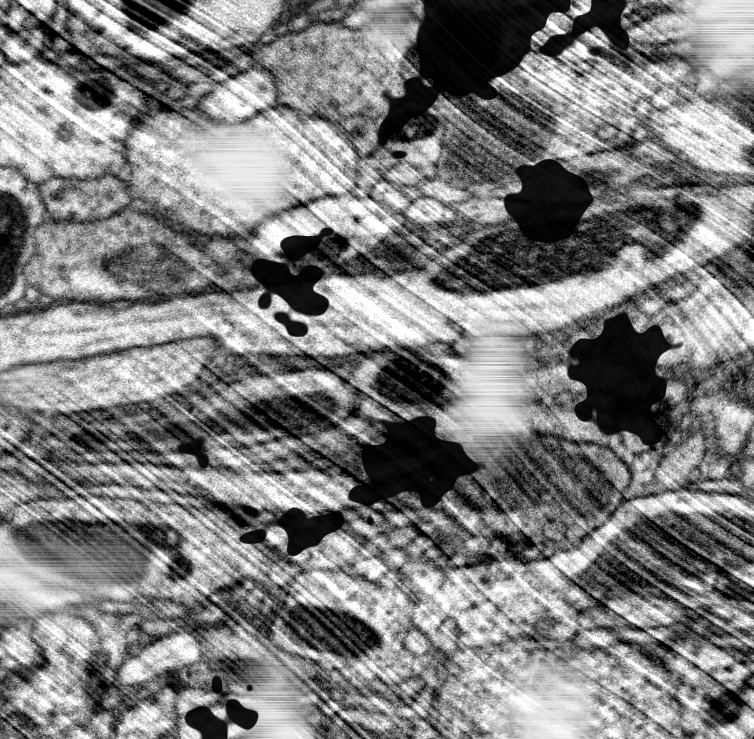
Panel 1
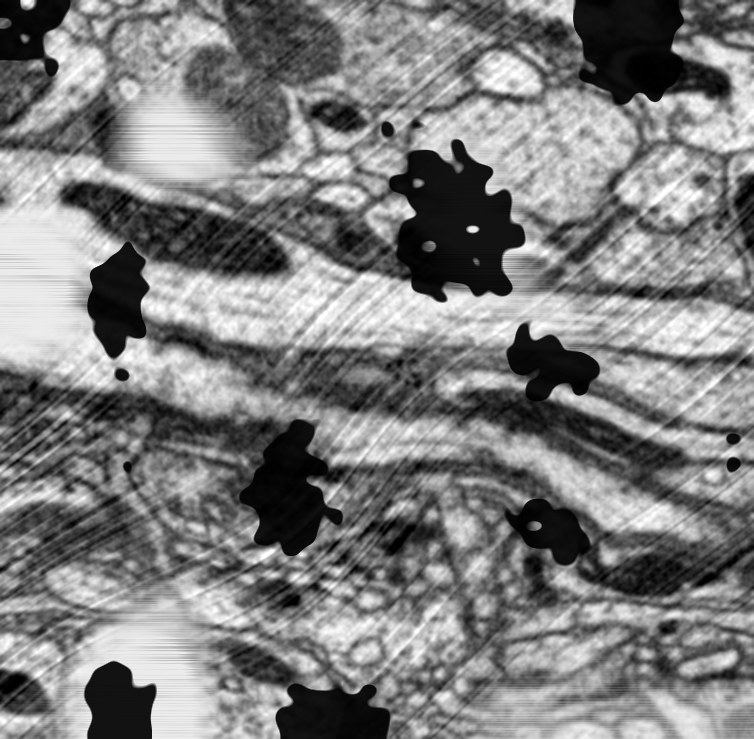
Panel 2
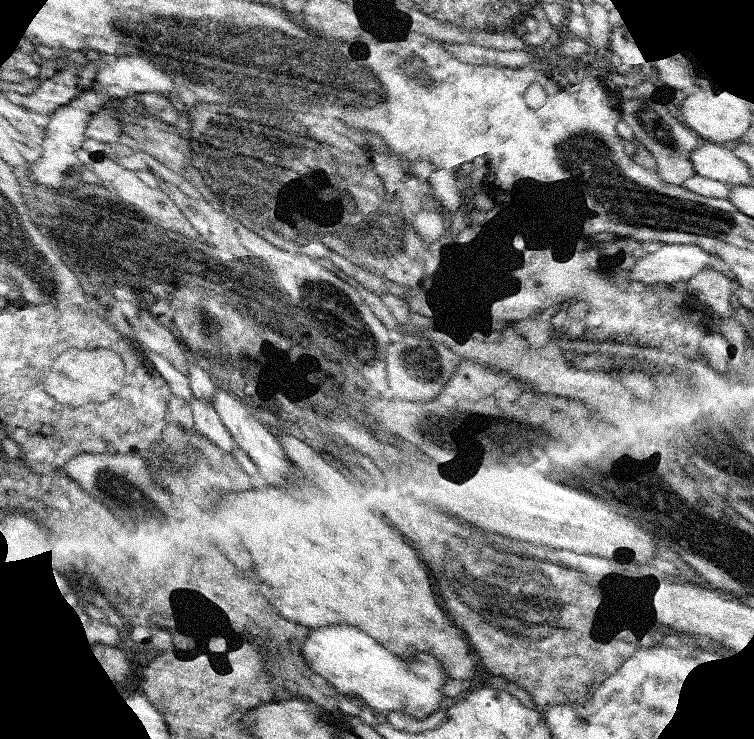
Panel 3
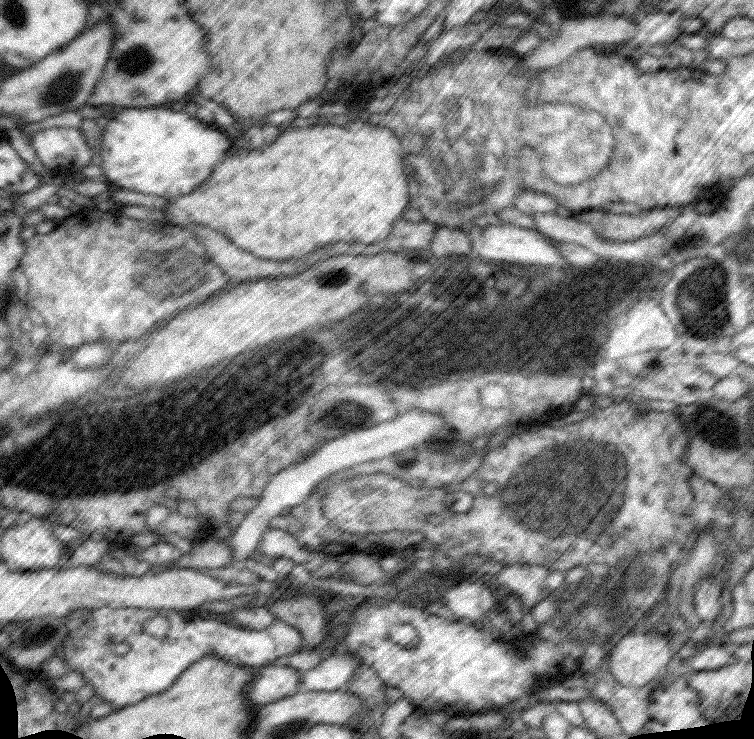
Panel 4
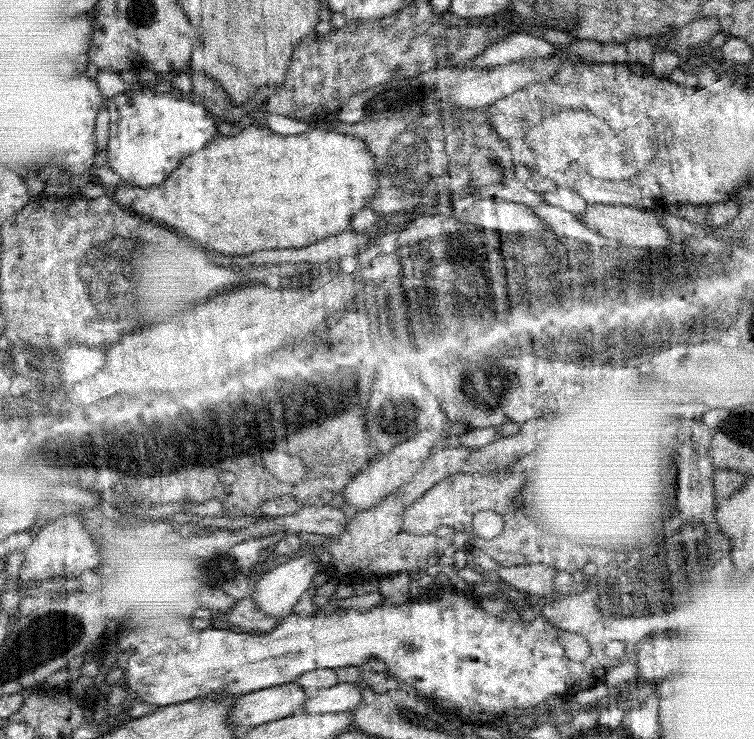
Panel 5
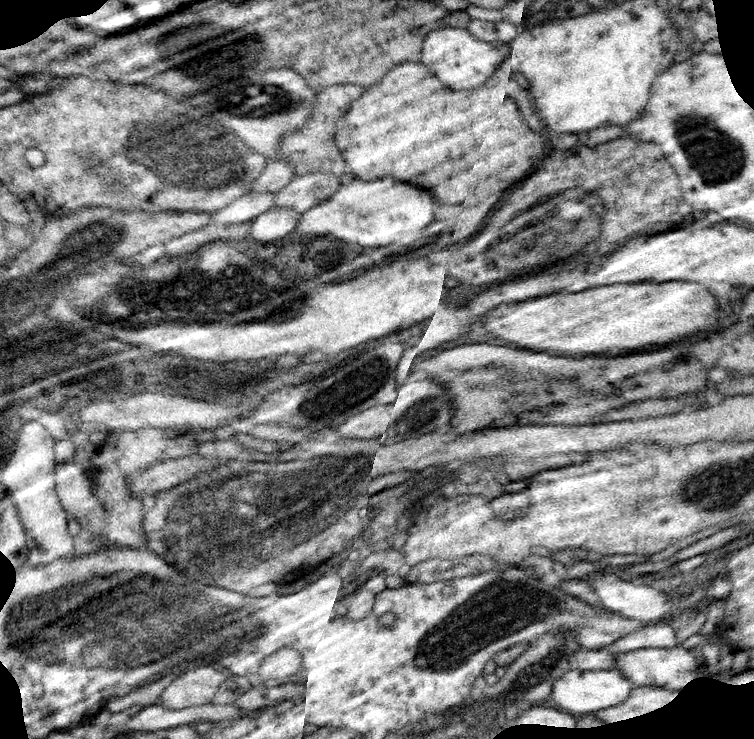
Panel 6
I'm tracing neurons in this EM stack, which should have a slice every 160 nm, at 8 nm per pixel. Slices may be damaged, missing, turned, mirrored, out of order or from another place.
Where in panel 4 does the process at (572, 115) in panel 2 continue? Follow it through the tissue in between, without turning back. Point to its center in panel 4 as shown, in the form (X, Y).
(316, 186)

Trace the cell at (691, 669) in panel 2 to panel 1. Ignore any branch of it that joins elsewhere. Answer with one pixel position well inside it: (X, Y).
(17, 644)

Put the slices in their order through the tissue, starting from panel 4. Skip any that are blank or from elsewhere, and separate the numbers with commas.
4, 5, 3, 6, 1, 2

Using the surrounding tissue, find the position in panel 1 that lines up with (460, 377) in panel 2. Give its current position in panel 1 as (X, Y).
(300, 386)

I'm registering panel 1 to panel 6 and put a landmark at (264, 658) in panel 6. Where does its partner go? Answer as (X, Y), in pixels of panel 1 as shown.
(562, 619)

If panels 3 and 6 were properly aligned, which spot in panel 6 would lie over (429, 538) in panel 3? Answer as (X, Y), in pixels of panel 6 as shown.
(460, 262)

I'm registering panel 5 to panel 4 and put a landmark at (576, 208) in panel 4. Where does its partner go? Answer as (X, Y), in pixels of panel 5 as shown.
(615, 202)

